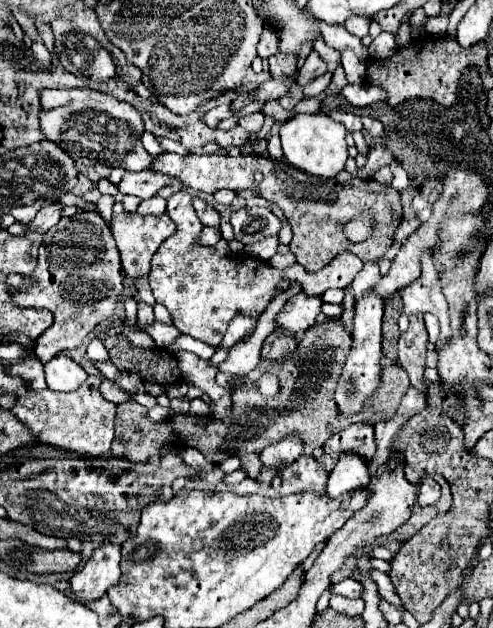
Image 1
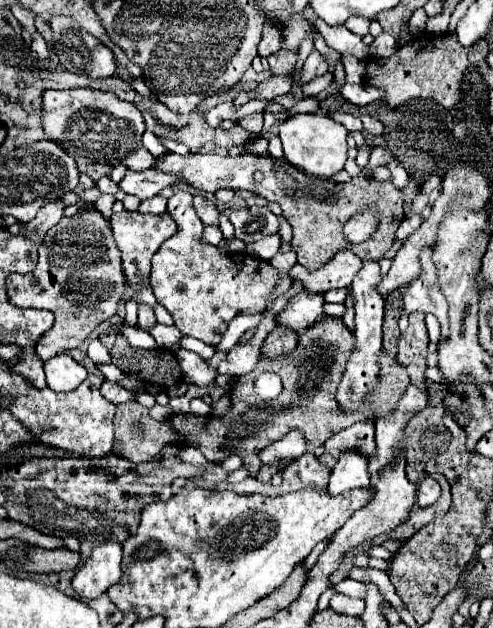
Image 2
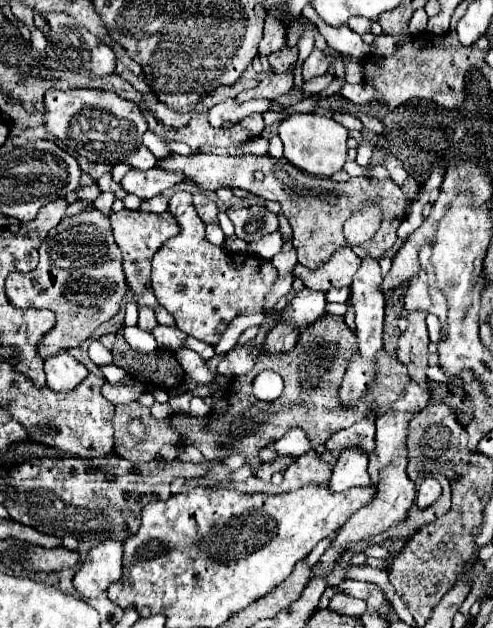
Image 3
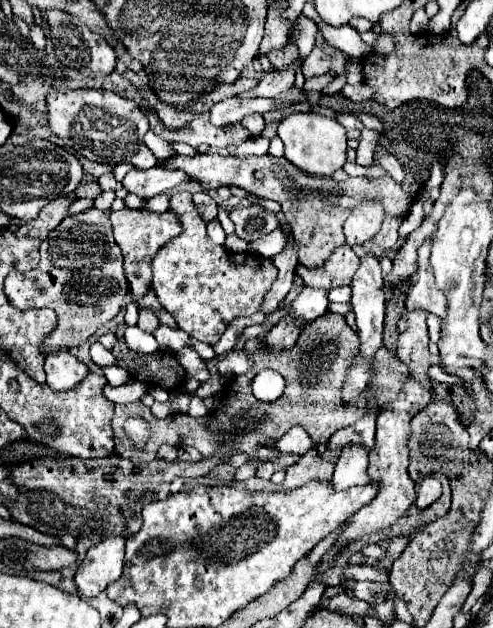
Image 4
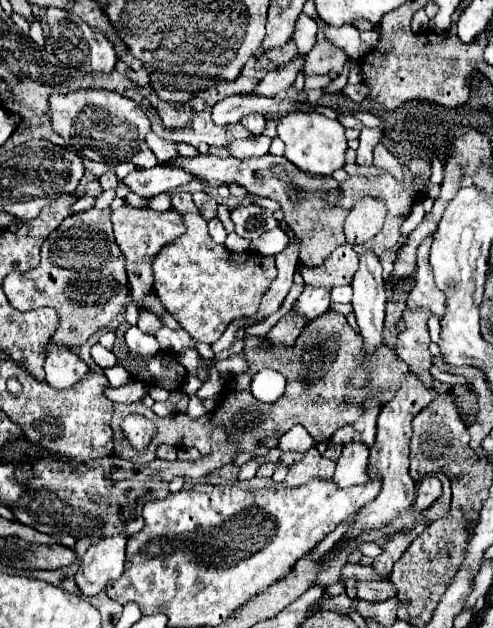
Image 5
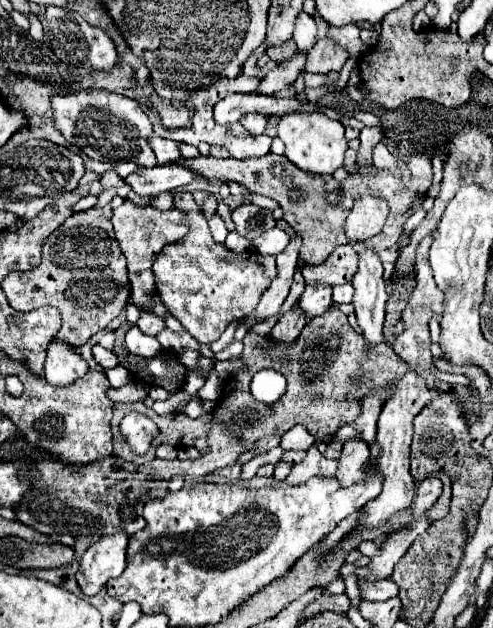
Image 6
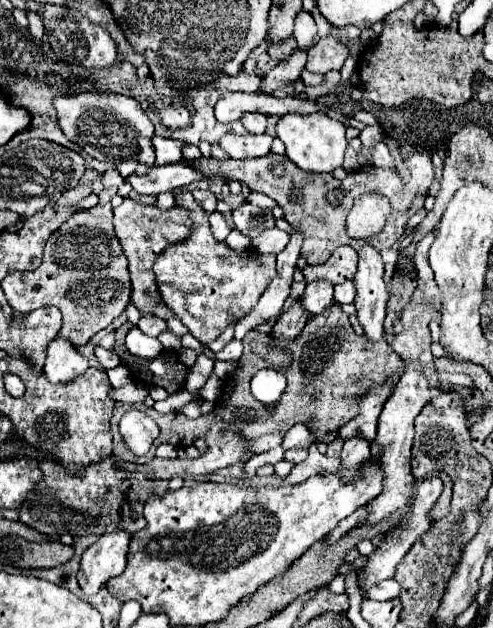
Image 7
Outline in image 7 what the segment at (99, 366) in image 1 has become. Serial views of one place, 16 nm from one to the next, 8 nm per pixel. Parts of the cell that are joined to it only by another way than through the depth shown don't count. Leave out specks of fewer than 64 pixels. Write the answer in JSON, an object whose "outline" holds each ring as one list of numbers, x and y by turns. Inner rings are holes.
{"outline":[[116,366,112,370,106,370,106,374,108,374,108,380,114,384,114,388,126,386,130,382,130,372,124,366]]}

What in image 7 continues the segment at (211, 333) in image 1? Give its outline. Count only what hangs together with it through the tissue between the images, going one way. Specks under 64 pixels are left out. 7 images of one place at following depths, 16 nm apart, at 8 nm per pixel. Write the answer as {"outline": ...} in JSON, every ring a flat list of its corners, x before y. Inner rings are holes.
{"outline":[[176,194,176,206,190,212,192,232,188,238,180,240,180,244,164,248,154,262,154,274,166,308,174,312,198,342,208,344,216,340,228,324,240,320,240,316,246,316,256,306,256,300,274,278,276,256,264,256,256,250,234,252,224,242,216,242,208,226,208,216,202,206,196,204,192,194]]}

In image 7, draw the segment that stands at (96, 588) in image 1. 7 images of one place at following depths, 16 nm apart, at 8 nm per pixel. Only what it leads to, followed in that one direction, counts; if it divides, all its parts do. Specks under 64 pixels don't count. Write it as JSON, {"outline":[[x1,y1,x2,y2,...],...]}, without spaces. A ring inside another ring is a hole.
{"outline":[[118,530,114,534,100,536,100,540,84,552,76,578,86,596,96,594,110,578,124,572,128,542,130,534,126,530]]}

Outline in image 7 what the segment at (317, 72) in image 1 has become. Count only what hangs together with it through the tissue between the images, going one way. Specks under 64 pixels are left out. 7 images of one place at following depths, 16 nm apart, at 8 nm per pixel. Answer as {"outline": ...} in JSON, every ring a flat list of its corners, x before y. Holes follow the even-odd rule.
{"outline":[[328,36,326,40,320,40,316,46,308,50,308,72,326,74,328,70,340,70,344,60,348,58,348,48,342,46,336,38]]}

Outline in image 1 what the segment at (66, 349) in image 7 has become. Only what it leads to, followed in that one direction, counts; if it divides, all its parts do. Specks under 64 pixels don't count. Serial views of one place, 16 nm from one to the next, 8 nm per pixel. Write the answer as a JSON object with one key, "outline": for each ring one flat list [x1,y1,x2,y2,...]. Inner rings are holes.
{"outline":[[54,356,44,364,46,384,50,390,56,392,74,392,86,380,86,372,66,356]]}

